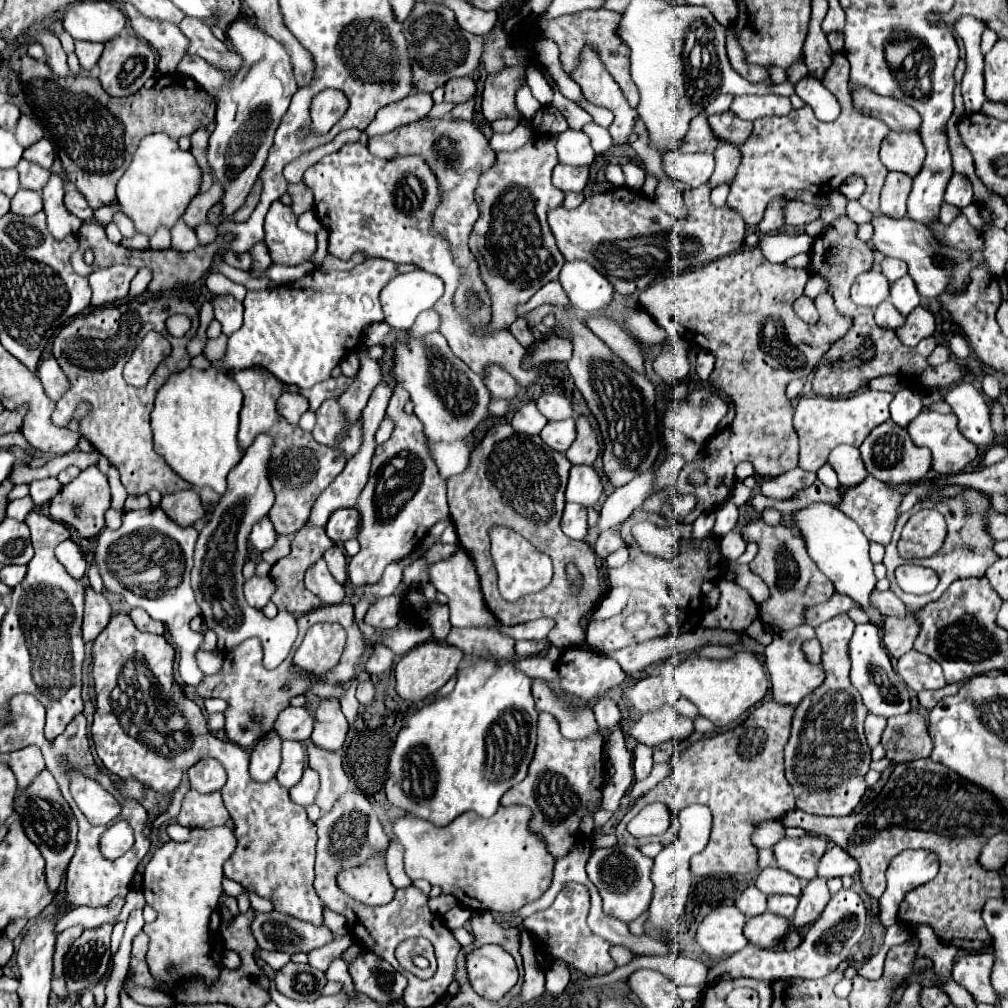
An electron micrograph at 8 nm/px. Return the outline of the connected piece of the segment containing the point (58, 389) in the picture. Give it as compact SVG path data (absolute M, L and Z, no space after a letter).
M47 358L41 362L39 380L43 384L45 394L51 400L59 400L69 390L69 380L67 380L65 372L61 372L61 366L57 364L55 358Z

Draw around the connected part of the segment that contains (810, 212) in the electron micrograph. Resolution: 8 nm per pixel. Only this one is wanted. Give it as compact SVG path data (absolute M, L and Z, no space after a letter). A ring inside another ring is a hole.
M789 200L785 204L785 224L803 226L803 224L809 224L809 222L819 220L819 218L821 218L821 210L815 208L813 204L795 202L795 200Z

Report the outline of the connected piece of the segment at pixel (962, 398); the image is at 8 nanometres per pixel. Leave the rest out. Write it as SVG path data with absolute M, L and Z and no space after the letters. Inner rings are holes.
M959 382L945 392L945 402L957 414L959 430L967 440L977 446L989 446L993 442L989 404L979 390L969 382Z

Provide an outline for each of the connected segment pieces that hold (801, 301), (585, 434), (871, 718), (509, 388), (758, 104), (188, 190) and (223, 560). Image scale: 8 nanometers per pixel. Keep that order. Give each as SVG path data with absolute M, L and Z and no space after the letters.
M805 294L803 296L799 296L795 302L793 302L793 310L795 313L805 322L807 323L815 323L816 322L816 311L812 311L809 309L810 307L810 298L806 297Z
M585 416L575 418L575 428L577 428L577 438L565 452L571 464L587 464L591 466L599 454L599 442L597 434L593 432L589 420Z
M875 714L867 716L867 720L865 720L865 736L867 736L869 748L875 748L881 742L881 734L885 730L885 724L887 724L887 718L883 718L883 716L875 716Z
M489 366L487 368L485 386L489 388L493 398L503 398L503 400L511 400L521 390L517 386L517 382L499 366Z
M735 96L731 110L743 120L757 120L763 116L773 116L771 108L765 108L765 96Z
M149 134L141 140L131 166L117 184L117 198L121 210L133 220L135 230L145 236L153 236L159 226L173 228L173 224L185 214L189 202L201 190L203 172L191 152L185 152L165 134Z
M267 434L257 436L257 440L247 448L241 462L227 476L227 490L221 500L213 506L207 524L201 528L197 544L195 544L195 564L191 568L191 586L195 592L195 600L201 608L201 616L209 630L217 634L217 648L227 652L241 644L247 638L259 638L265 648L265 668L277 668L281 664L295 638L297 638L297 618L291 612L281 610L275 618L263 616L261 610L251 608L243 596L241 568L247 558L247 540L253 524L265 518L275 502L275 494L271 490L267 478L267 462L269 448L273 440Z

